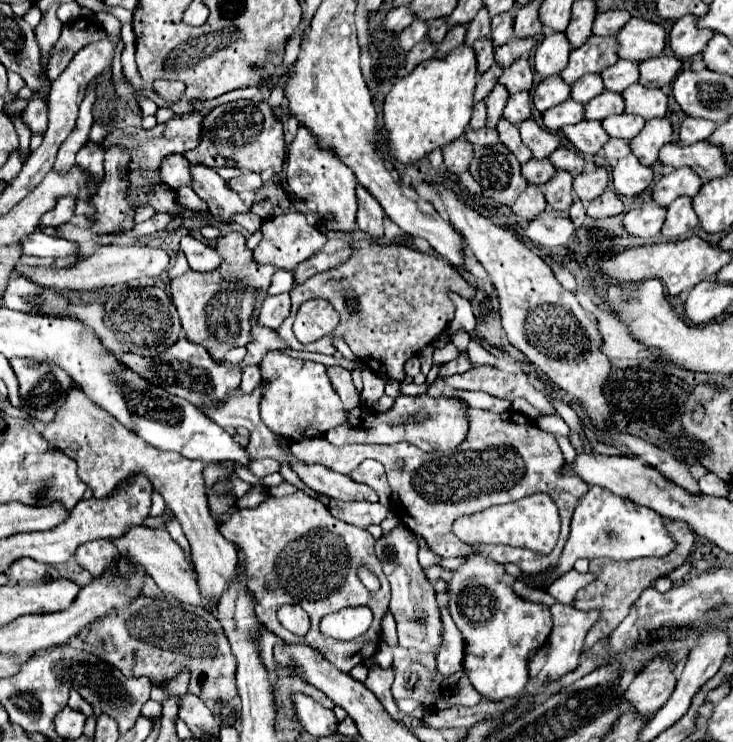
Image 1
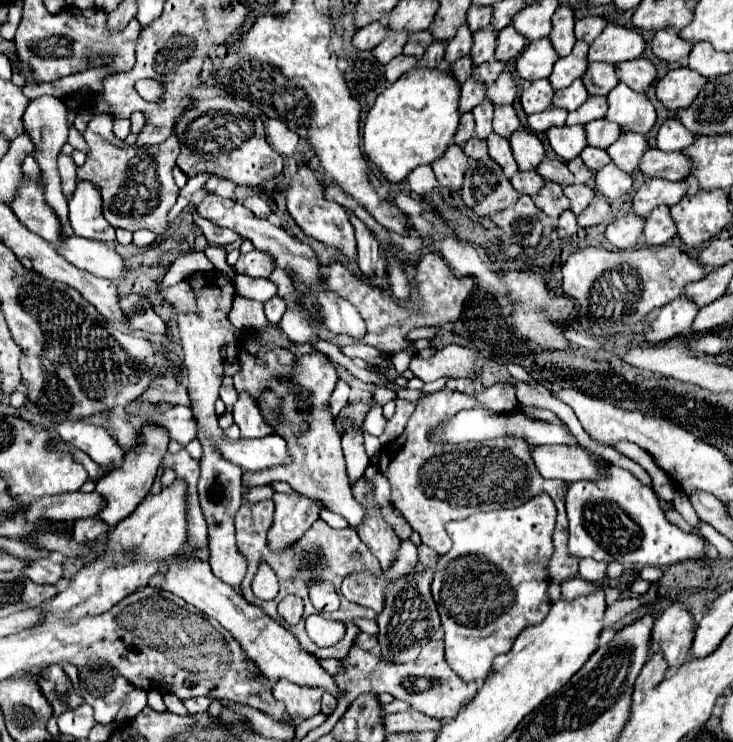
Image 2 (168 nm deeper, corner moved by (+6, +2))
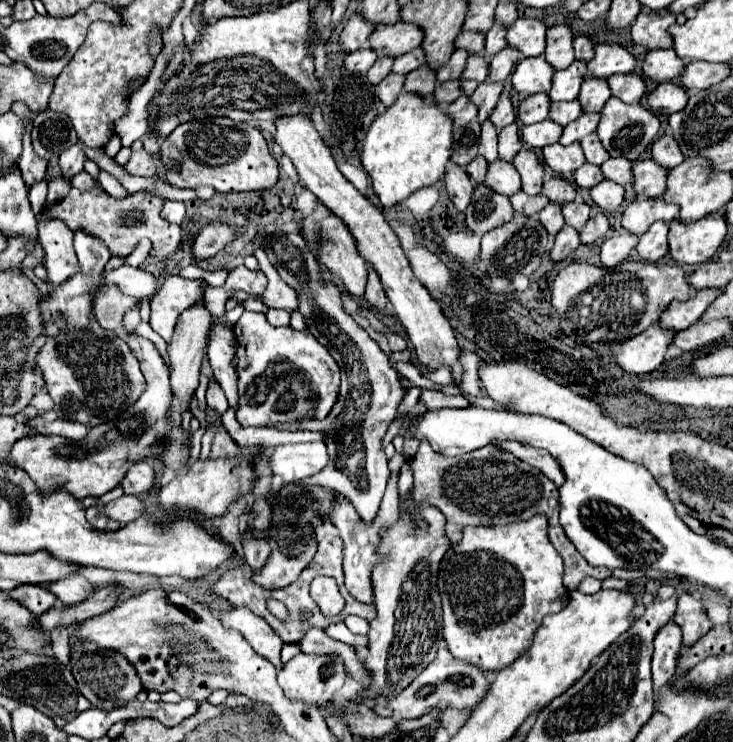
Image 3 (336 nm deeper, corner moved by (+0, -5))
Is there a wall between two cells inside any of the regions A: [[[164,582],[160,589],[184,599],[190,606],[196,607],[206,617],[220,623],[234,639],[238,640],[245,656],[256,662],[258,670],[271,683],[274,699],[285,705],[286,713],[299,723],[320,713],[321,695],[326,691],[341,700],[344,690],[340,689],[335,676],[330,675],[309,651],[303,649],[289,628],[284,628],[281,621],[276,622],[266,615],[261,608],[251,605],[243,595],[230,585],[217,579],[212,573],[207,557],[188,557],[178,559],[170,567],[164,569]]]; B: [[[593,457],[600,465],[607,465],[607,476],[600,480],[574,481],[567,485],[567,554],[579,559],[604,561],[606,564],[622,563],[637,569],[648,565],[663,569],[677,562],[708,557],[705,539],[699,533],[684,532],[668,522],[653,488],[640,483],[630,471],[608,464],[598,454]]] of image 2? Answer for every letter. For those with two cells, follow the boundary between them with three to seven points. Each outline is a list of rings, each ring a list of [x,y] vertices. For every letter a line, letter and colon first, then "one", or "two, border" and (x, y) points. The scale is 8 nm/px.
A: two, border (271, 684), (284, 678), (300, 685), (320, 687), (324, 691)
B: one

